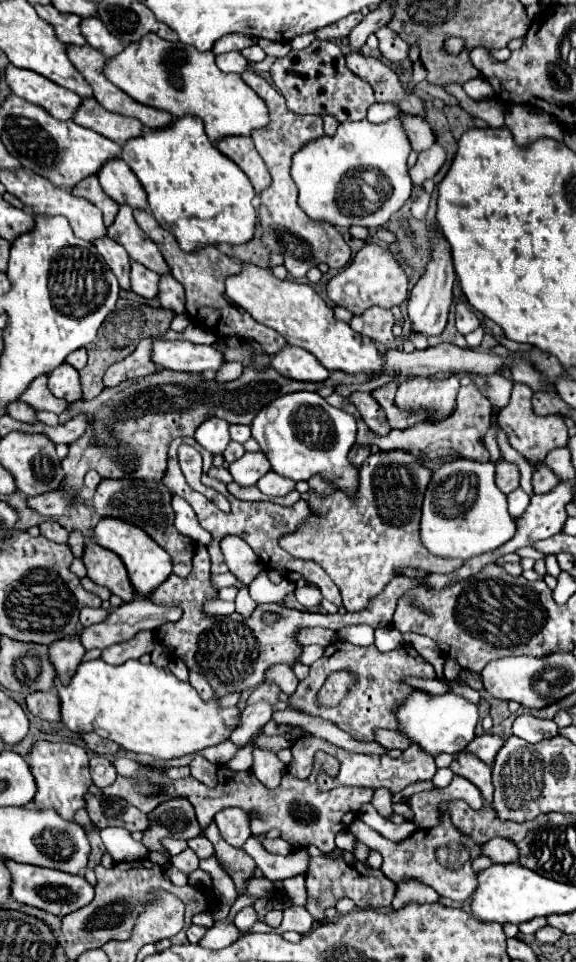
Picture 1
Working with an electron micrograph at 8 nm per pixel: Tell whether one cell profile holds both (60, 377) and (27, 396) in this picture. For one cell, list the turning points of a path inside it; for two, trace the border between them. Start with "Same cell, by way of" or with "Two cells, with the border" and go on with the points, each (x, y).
Two cells, with the border (48, 375), (49, 390), (57, 398), (64, 398), (65, 400), (67, 400), (68, 403)

